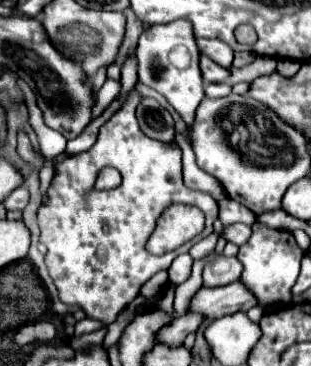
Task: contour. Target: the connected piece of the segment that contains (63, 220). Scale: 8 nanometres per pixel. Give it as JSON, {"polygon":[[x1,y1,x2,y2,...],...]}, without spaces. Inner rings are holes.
{"polygon":[[133,91,125,105,101,127,97,143,79,155,65,157,55,165,55,175,47,189,47,197,39,207,41,243,47,251,47,267,59,289,59,297,67,305,79,305,87,317,109,325,137,297,141,283,155,273,169,269,171,261,187,253,197,241,213,233,217,219,217,201,189,189,181,175,181,149,175,143,159,143,149,139,137,125,135,107,141,95],[103,167,115,167,123,183,111,191,97,191,95,179],[175,203,195,205,205,213,205,229,199,237,161,257,145,249,159,215]]}

